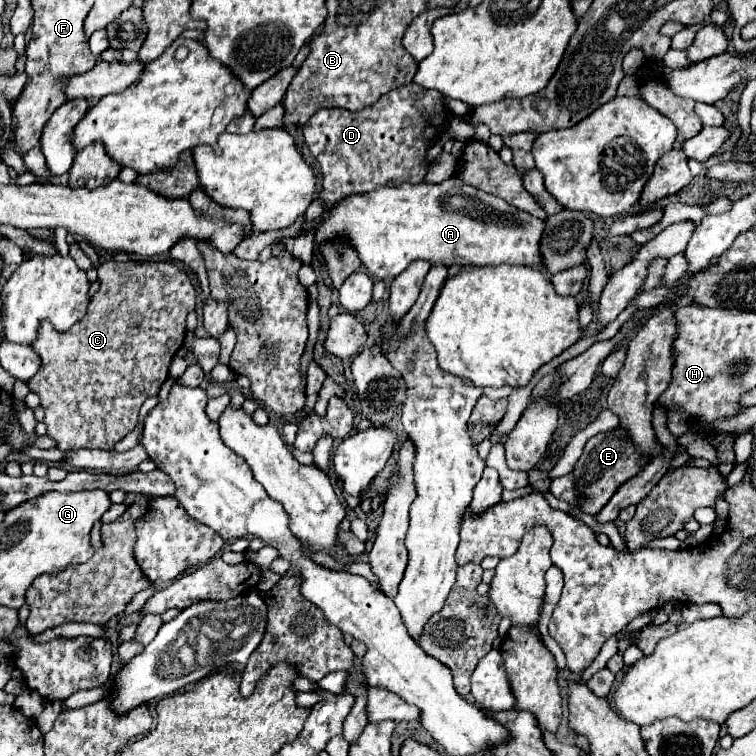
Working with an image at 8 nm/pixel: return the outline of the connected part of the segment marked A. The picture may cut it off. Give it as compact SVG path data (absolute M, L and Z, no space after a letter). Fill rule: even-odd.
M456 176L440 184L378 186L368 194L354 194L340 200L316 220L304 218L300 226L300 234L314 232L316 246L324 242L322 238L350 240L368 274L376 280L392 280L410 262L420 258L446 266L520 264L538 268L548 276L538 254L542 230L542 220L506 204L498 196L464 184ZM318 224L324 224L324 230L316 230Z

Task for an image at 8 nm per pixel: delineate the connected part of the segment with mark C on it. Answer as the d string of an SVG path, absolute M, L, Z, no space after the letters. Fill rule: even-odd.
M104 262L98 268L98 280L102 282L100 290L92 296L90 306L88 306L88 314L78 324L74 324L66 332L56 332L54 328L50 328L50 324L42 324L42 328L38 328L38 336L36 336L34 344L32 344L32 350L40 356L42 364L40 364L40 370L28 380L28 388L40 396L40 400L42 400L40 406L46 412L44 424L48 428L48 436L56 442L56 446L62 452L74 452L74 450L80 450L80 448L112 450L116 442L120 442L128 432L134 430L134 426L138 422L140 406L144 404L146 398L156 396L160 392L160 386L166 382L168 366L170 366L172 358L176 356L176 352L184 344L186 316L188 316L188 312L192 312L196 308L196 288L194 288L190 276L184 272L184 268L180 268L174 262Z

